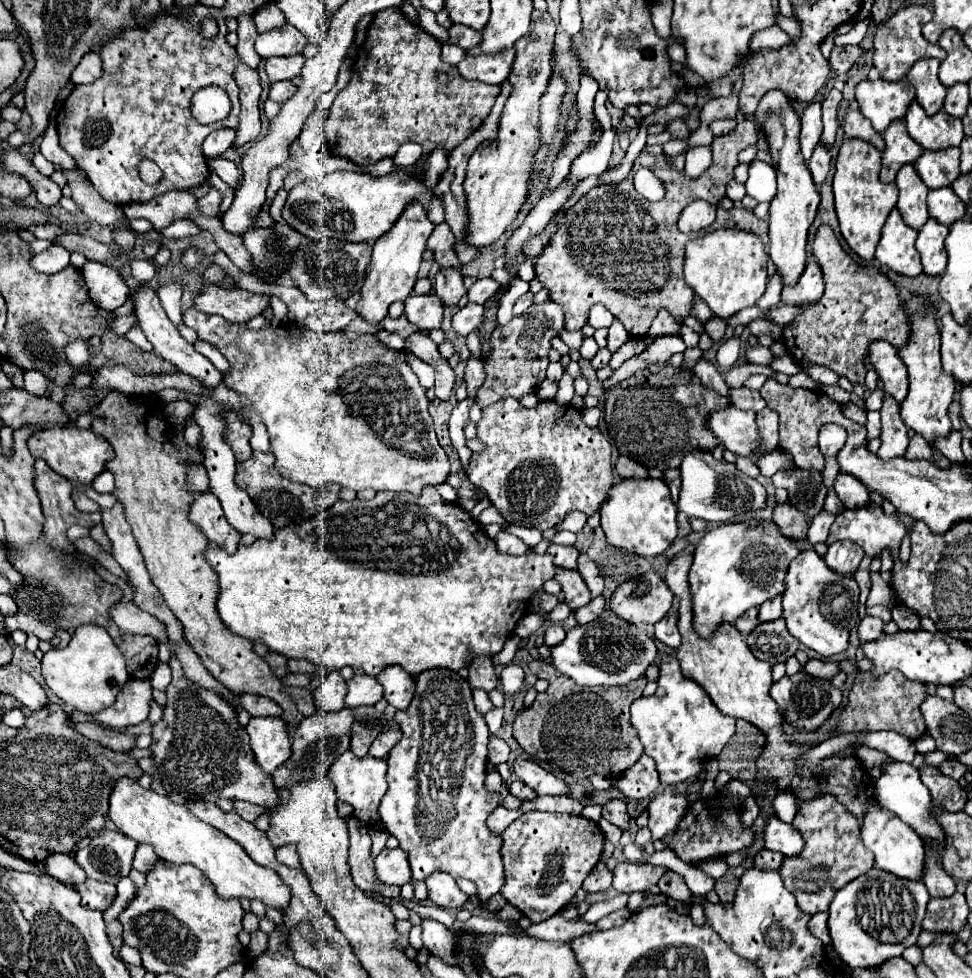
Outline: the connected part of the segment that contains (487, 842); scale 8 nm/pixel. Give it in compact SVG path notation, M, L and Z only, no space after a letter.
M431 668L415 678L415 686L417 690L409 708L399 710L395 714L395 722L399 724L403 738L391 748L387 758L389 790L379 806L383 826L391 836L399 840L399 848L403 848L409 854L409 864L415 880L425 880L429 874L441 870L451 874L453 878L467 878L475 882L477 896L481 902L481 906L475 908L475 916L505 924L509 936L513 938L527 938L529 934L519 926L517 920L503 920L499 916L499 910L485 910L483 906L505 884L499 854L501 838L493 836L485 826L489 812L499 804L499 794L489 796L483 784L487 764L487 742L489 742L489 728L485 724L485 718L475 710L469 682L461 678L459 672L447 672L447 668Z

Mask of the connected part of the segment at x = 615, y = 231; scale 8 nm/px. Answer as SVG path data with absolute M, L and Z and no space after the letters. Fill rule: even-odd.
M743 120L737 124L737 128L731 134L716 136L713 139L713 164L695 180L687 178L681 172L673 172L665 158L649 156L641 152L631 168L631 174L615 184L599 184L589 190L589 194L581 196L573 208L565 210L557 222L557 232L551 238L551 242L541 250L539 256L535 256L535 278L549 290L549 298L557 302L565 312L565 328L567 330L581 330L587 322L587 314L595 302L601 302L617 320L623 322L629 336L643 338L657 316L659 308L667 308L677 320L691 314L693 298L695 294L691 288L687 288L683 280L683 260L685 260L685 244L689 242L689 234L681 234L677 230L677 218L679 212L693 200L705 198L711 204L717 204L725 196L725 186L729 180L733 180L733 168L739 164L737 154L745 150L747 146L753 146L757 142L759 128L753 120ZM639 168L649 168L659 180L665 182L667 194L659 202L645 200L633 186L633 176Z

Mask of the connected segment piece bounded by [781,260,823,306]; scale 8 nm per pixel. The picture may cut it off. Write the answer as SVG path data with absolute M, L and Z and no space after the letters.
M815 260L807 262L807 268L803 276L799 276L799 284L793 284L791 288L783 288L781 302L785 304L795 304L801 306L803 302L817 302L819 296L823 294L823 278L821 278L821 268Z

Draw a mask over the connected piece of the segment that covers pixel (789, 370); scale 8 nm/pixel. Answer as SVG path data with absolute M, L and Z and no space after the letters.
M785 354L785 356L781 356L781 358L775 358L773 364L771 364L771 368L777 370L777 372L783 372L783 374L789 374L789 376L793 376L795 372L801 370L801 368L799 368L799 362L795 362L789 354Z

